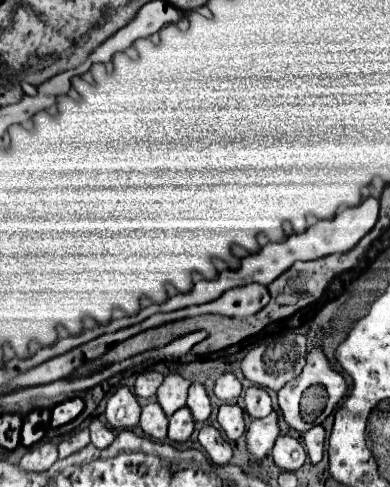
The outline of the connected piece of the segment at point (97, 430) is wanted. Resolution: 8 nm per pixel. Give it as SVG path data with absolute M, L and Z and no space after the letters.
M98 418L92 420L88 428L90 428L92 444L94 444L96 448L106 448L108 444L112 444L112 440L114 440L114 432L112 432L108 426L104 426Z

